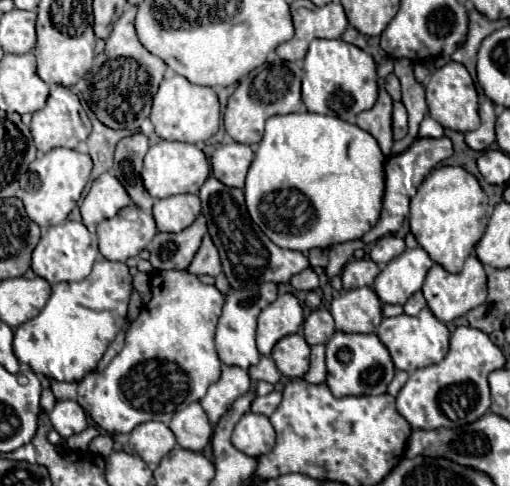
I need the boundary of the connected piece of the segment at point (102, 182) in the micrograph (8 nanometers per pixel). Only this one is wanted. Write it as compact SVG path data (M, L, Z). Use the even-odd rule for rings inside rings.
M105 172L101 174L89 194L85 196L83 204L81 204L81 216L83 216L83 224L99 224L101 220L113 218L123 206L129 206L131 200L127 198L125 188L121 186L121 182Z

